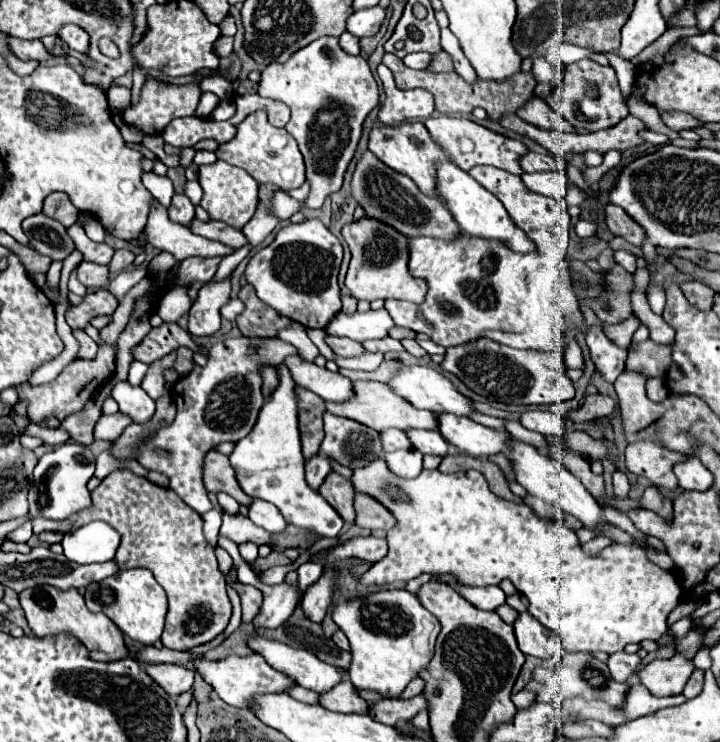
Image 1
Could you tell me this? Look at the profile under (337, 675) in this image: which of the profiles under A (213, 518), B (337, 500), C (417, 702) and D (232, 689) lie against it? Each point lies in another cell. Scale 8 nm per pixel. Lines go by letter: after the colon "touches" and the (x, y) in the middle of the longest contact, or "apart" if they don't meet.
A: apart
B: apart
C: apart
D: touches (275, 667)

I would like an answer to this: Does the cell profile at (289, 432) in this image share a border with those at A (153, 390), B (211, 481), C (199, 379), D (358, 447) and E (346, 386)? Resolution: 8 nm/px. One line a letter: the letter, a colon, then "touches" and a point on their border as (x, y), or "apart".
A: apart
B: touches (236, 478)
C: touches (254, 423)
D: apart
E: touches (290, 373)

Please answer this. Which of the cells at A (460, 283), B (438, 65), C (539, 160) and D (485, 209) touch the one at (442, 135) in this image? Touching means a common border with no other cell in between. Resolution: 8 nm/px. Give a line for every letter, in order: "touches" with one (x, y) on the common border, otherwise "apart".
A: touches (495, 167)
B: apart
C: touches (520, 161)
D: touches (460, 167)

